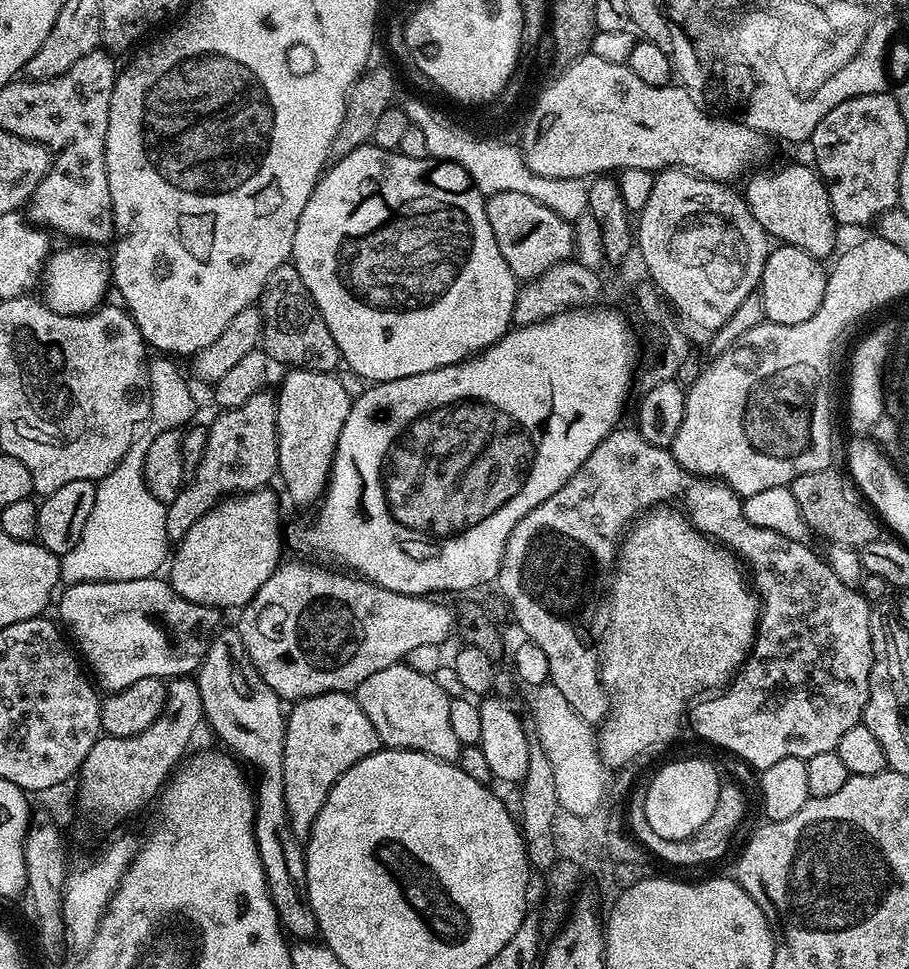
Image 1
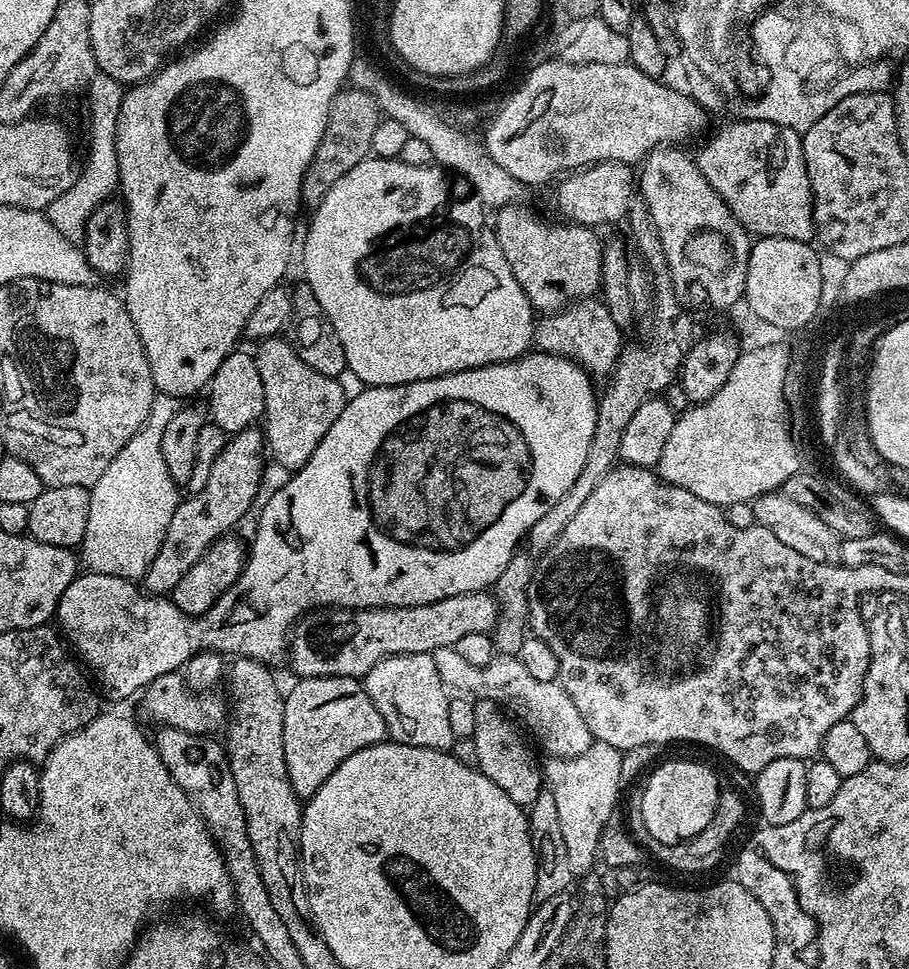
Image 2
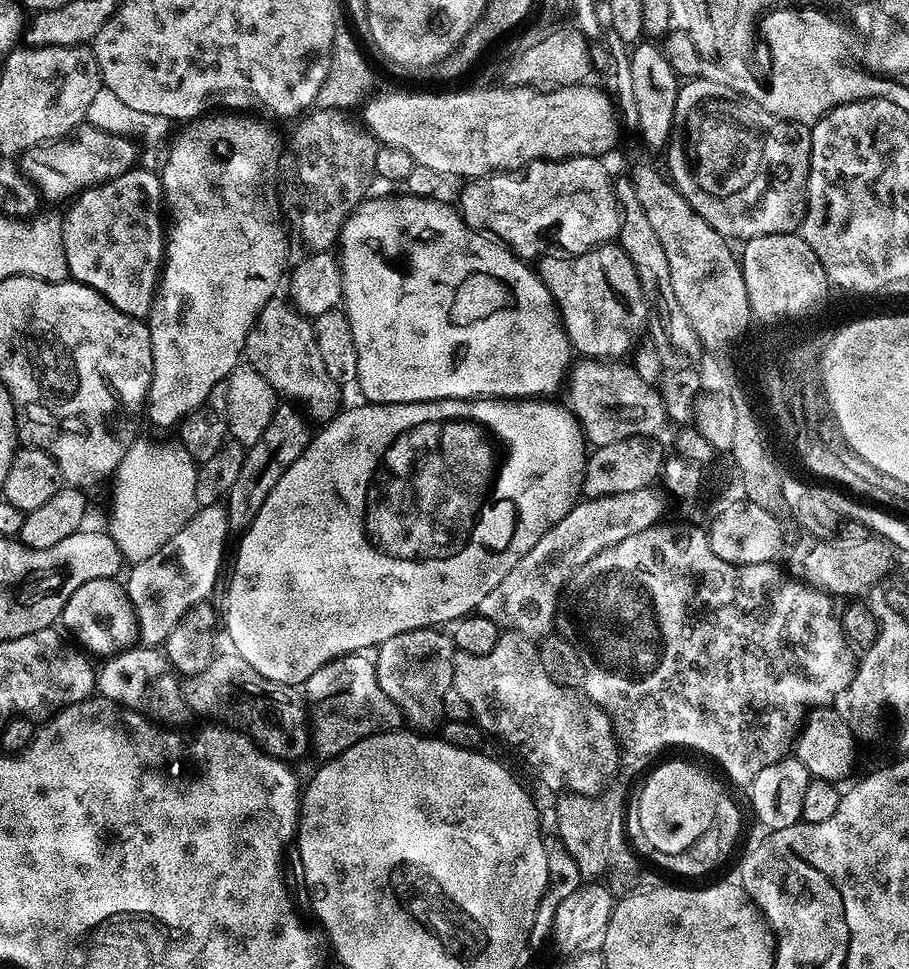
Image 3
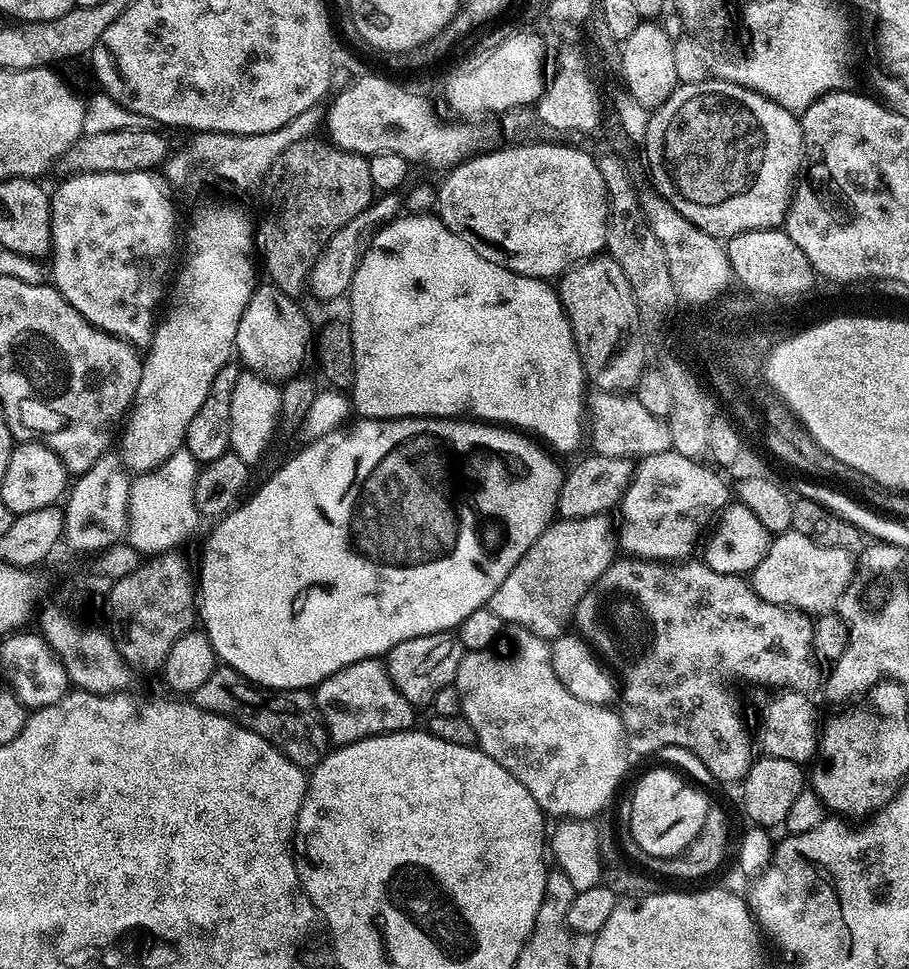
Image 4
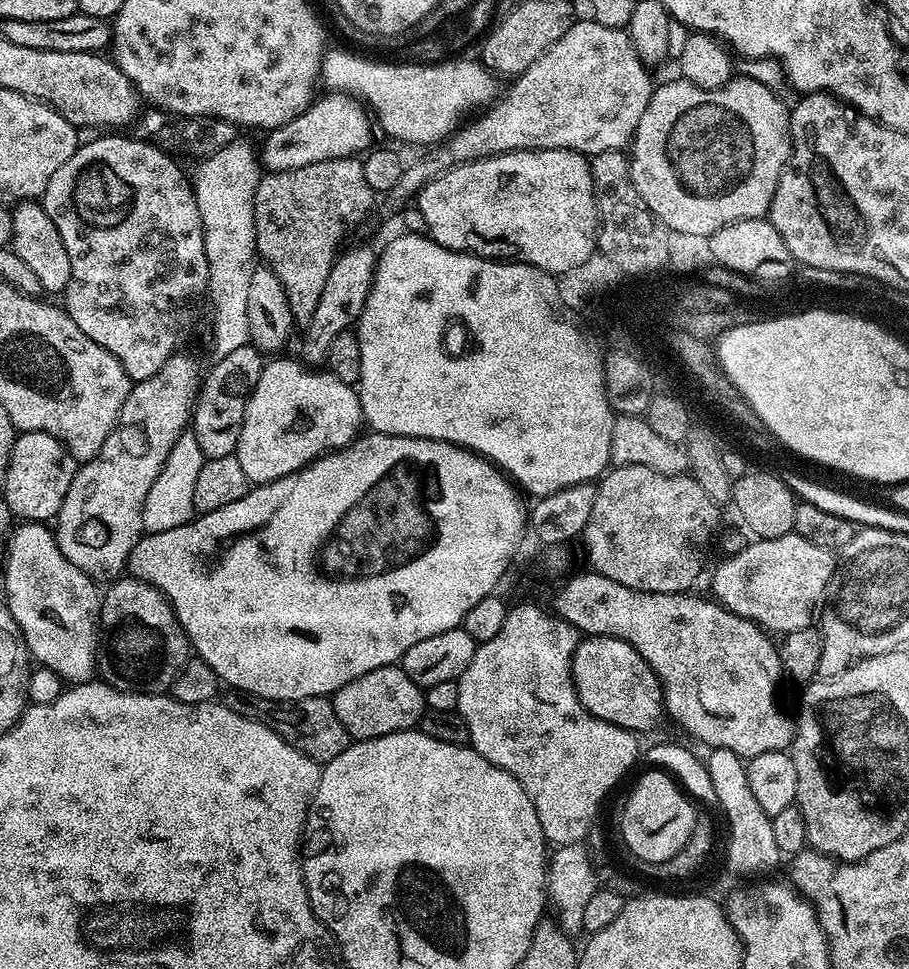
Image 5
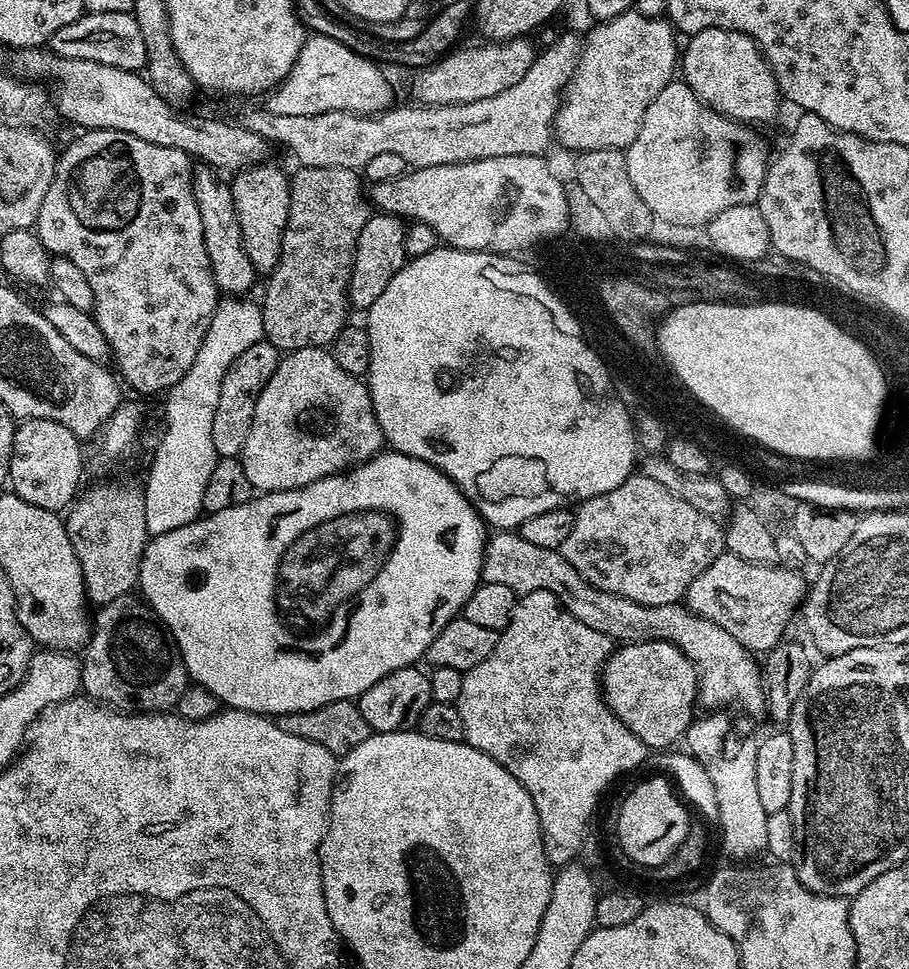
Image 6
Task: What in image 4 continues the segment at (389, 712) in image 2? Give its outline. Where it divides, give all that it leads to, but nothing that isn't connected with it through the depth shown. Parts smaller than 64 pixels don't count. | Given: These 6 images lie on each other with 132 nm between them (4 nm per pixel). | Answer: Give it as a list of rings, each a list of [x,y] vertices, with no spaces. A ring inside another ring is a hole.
[[[455,631],[435,632],[418,638],[406,638],[406,642],[398,642],[398,646],[394,646],[386,654],[386,667],[394,686],[398,686],[400,693],[413,706],[421,706],[420,704],[428,706],[431,705],[434,694],[438,694],[438,690],[455,684],[458,666],[462,662],[465,651],[459,635]]]

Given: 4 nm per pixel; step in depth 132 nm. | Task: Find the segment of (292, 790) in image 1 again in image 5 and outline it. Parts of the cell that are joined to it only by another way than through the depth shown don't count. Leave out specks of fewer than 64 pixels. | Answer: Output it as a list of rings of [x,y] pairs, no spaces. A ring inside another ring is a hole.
[[[387,664],[362,674],[362,678],[354,678],[354,682],[346,682],[330,699],[349,737],[358,741],[415,729],[426,711],[424,693],[425,689],[419,688],[403,668]]]

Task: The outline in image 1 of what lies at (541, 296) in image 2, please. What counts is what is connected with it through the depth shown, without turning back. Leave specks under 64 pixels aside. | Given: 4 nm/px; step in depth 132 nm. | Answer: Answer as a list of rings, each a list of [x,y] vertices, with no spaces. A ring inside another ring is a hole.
[[[494,194],[487,197],[484,209],[490,230],[494,230],[494,242],[498,242],[498,250],[502,250],[502,258],[506,258],[506,266],[510,266],[517,281],[533,280],[556,264],[573,259],[576,247],[573,225],[542,206],[542,202],[534,202],[530,194]]]

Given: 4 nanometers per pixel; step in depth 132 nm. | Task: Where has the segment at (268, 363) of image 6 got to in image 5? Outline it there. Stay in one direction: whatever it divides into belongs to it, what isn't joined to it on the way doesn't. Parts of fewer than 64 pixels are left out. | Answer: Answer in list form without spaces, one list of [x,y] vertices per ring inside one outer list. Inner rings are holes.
[[[251,343],[238,346],[238,350],[223,353],[208,376],[206,374],[203,377],[190,421],[190,430],[194,438],[198,438],[198,446],[202,446],[205,460],[226,458],[235,453],[238,434],[242,434],[248,396],[254,390],[254,386],[258,386],[258,378],[266,363],[265,357],[260,357],[260,352],[261,349]]]

